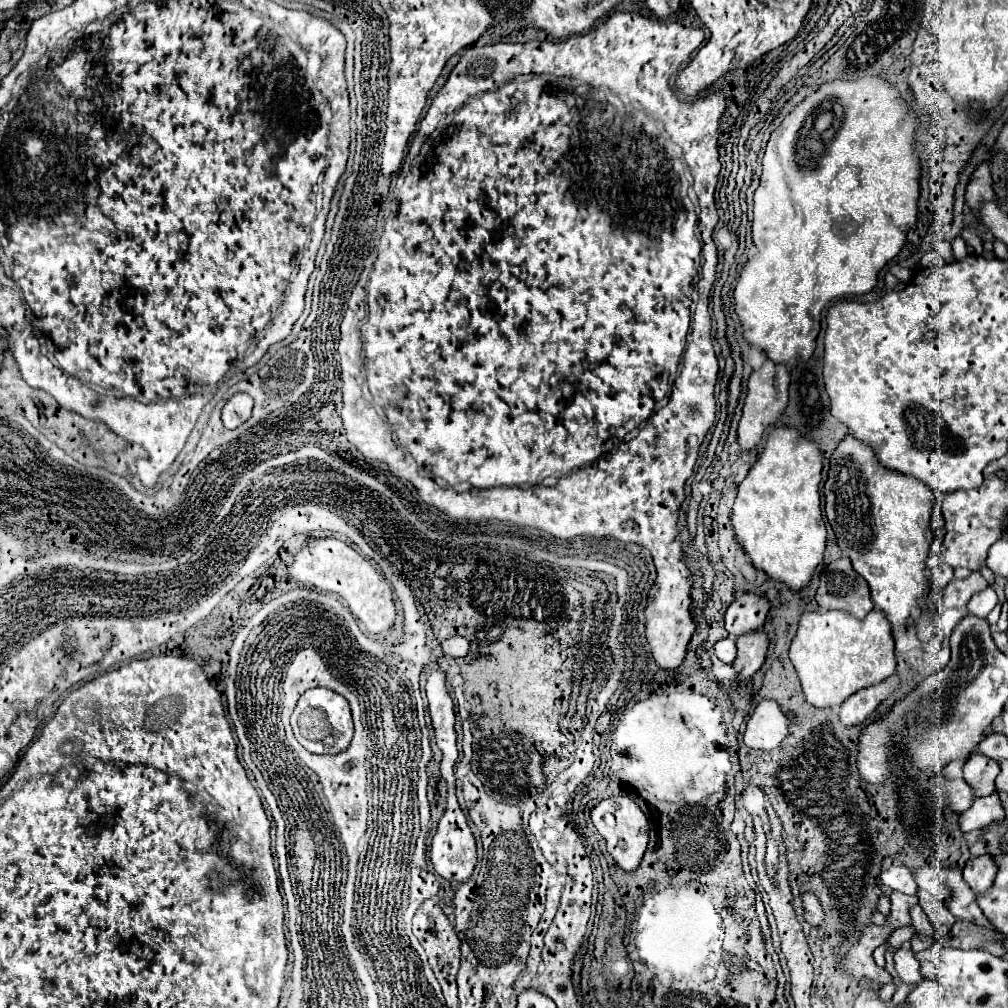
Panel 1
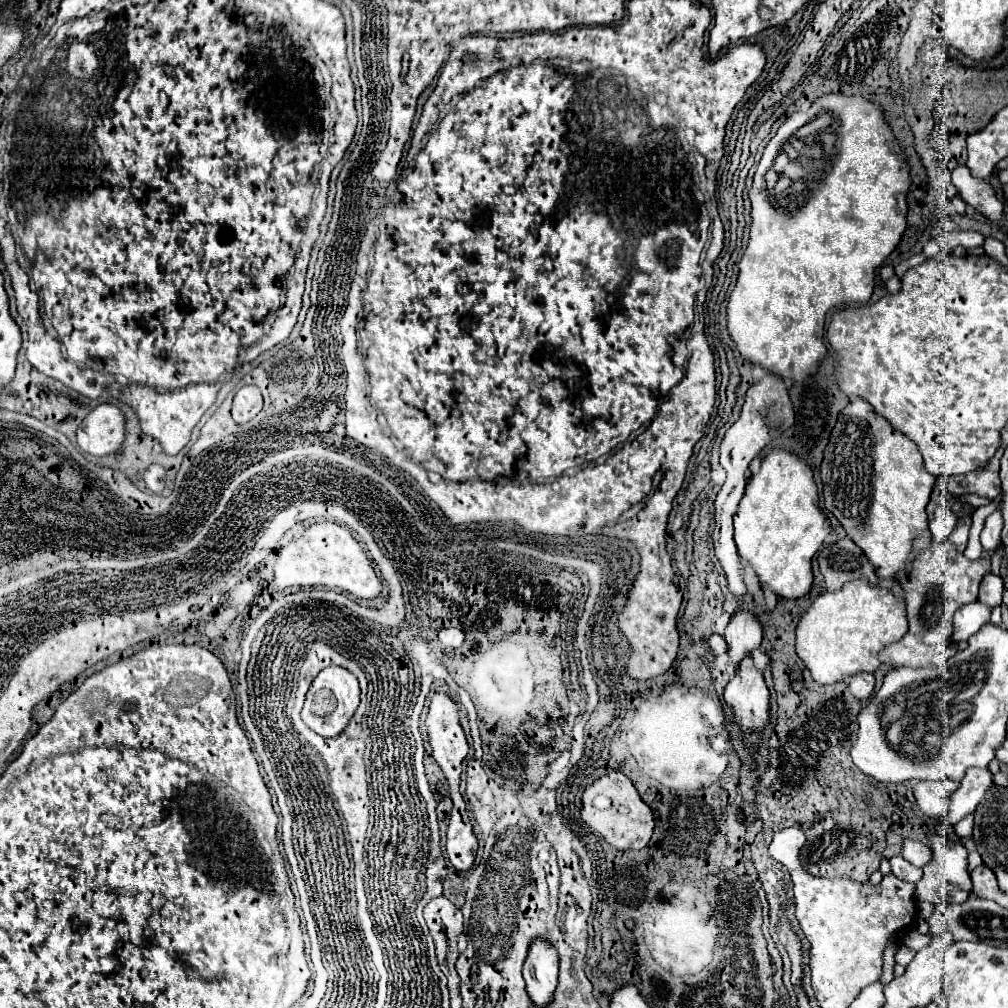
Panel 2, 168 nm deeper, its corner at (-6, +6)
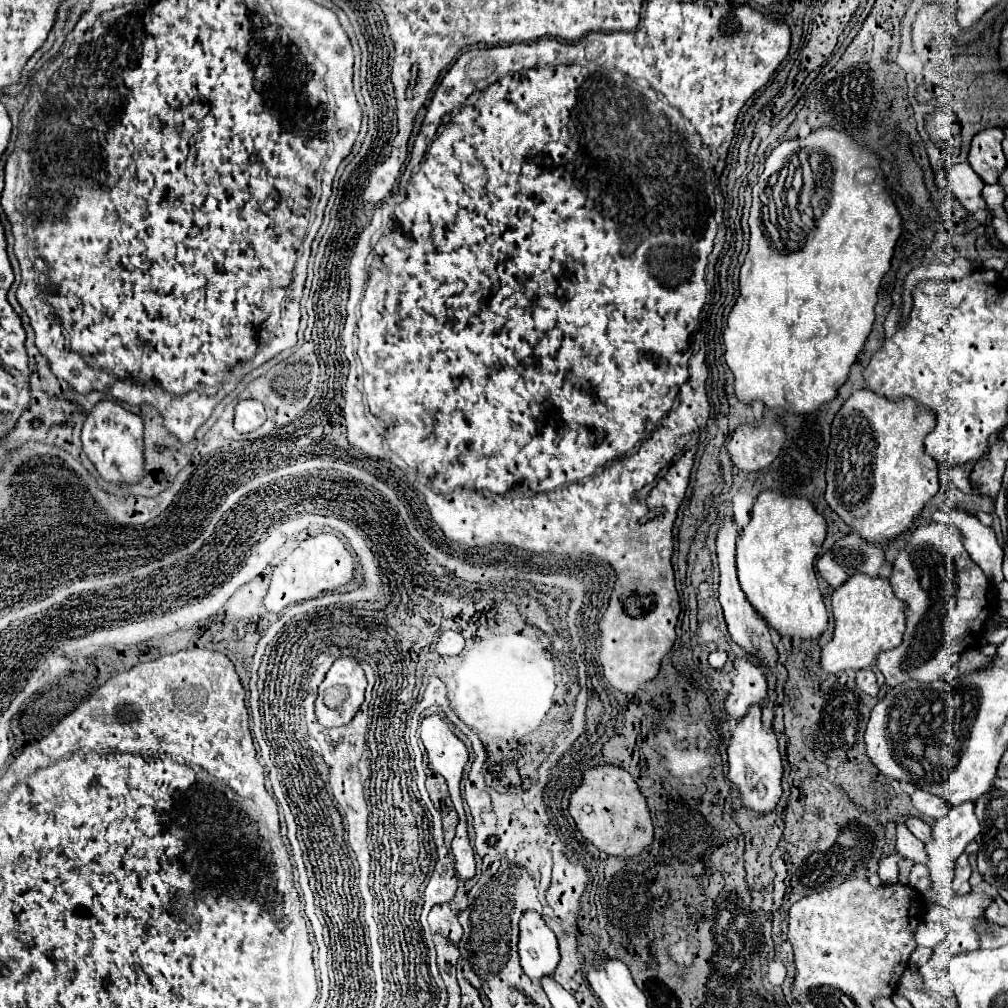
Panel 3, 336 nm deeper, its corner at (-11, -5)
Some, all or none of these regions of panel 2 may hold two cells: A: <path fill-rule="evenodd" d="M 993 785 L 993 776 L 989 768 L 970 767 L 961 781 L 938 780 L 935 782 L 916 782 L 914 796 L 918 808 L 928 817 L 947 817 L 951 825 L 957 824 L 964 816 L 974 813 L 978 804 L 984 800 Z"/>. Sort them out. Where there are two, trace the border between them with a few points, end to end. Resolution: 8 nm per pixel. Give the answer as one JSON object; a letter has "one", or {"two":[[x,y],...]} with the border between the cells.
{"A":{"two":[[959,781],[958,786],[949,797],[947,816]]}}

